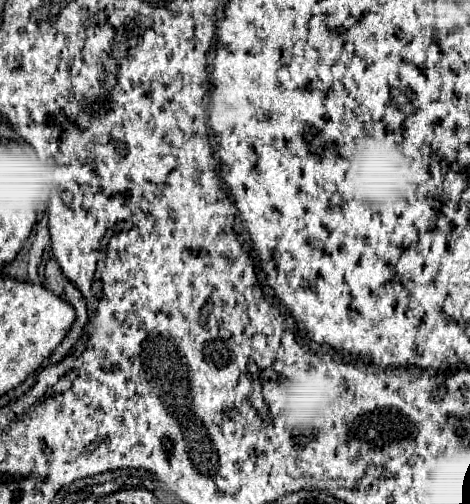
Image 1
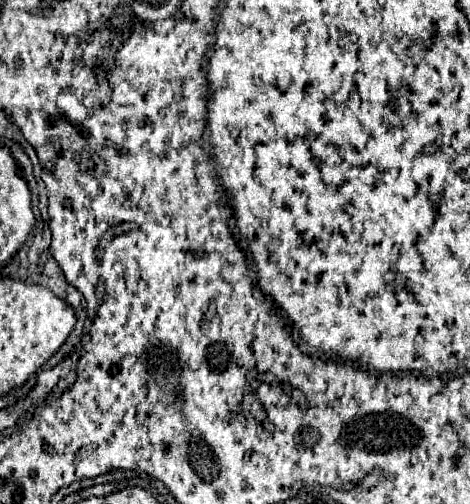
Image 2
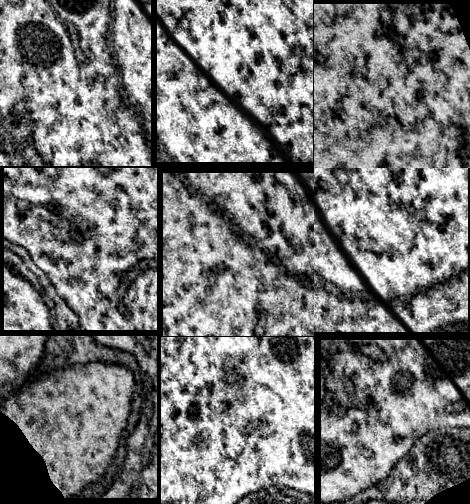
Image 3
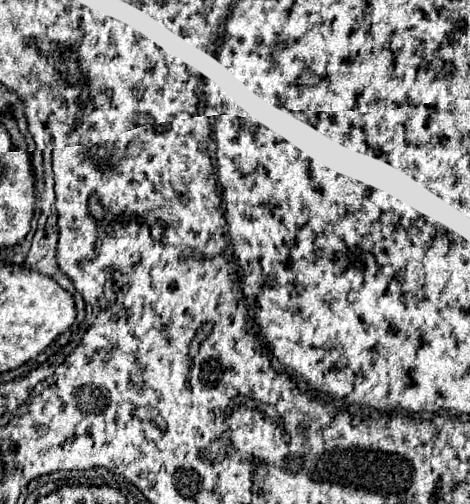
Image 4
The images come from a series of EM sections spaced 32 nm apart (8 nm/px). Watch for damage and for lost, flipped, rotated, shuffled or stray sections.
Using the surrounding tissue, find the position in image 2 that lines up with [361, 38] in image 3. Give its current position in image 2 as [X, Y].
[457, 117]

